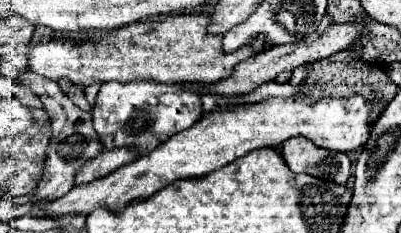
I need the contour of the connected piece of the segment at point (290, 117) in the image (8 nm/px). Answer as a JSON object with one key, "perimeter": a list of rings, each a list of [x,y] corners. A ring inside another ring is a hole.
{"perimeter":[[[363,96],[353,98],[265,98],[255,104],[243,104],[231,110],[213,110],[205,114],[191,128],[175,134],[171,140],[155,148],[151,154],[121,166],[105,178],[99,178],[91,184],[75,186],[71,192],[59,200],[49,202],[43,208],[41,216],[67,216],[81,214],[89,216],[95,208],[107,208],[121,212],[127,204],[137,200],[147,200],[155,192],[177,180],[203,178],[217,168],[231,164],[235,158],[241,158],[257,148],[277,148],[287,138],[303,136],[317,144],[319,148],[349,152],[361,148],[371,132],[369,124],[369,104]]]}

